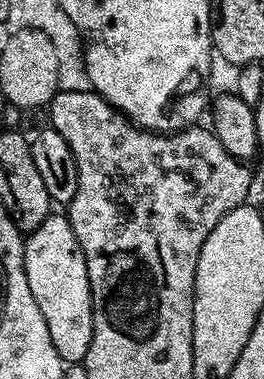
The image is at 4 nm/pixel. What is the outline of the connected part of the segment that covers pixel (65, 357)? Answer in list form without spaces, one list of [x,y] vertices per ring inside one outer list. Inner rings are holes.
[[[63,215],[44,219],[23,242],[25,279],[41,315],[45,315],[45,327],[49,327],[49,339],[57,347],[57,355],[65,363],[82,363],[93,339],[93,307],[91,288],[85,255],[75,238],[70,221]]]

